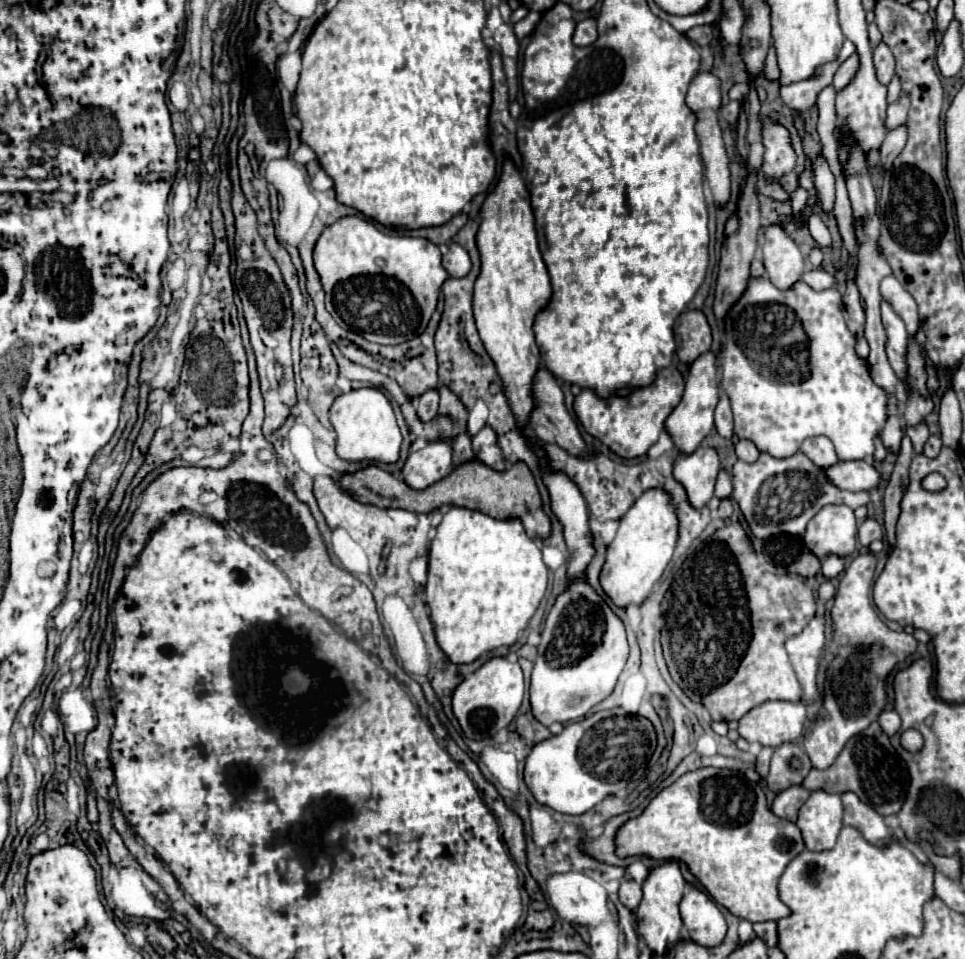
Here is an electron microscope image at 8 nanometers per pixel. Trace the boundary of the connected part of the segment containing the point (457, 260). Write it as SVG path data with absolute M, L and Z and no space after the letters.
M451 243L449 251L443 255L443 267L445 271L449 271L451 277L465 277L471 267L467 251L461 245Z

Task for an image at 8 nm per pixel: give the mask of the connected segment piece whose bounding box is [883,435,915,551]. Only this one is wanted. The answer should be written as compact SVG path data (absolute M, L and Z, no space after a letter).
M903 435L901 449L899 449L897 461L895 461L895 469L891 473L889 485L885 489L885 499L883 499L889 551L895 543L895 523L897 523L897 517L899 517L899 503L901 503L901 495L905 493L905 487L909 485L909 463L911 463L913 455L915 455L915 451L913 451L911 439L907 435Z

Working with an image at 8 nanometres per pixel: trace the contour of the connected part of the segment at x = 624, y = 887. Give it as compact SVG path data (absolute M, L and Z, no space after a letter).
M627 879L627 881L621 883L621 887L619 887L619 901L621 901L627 909L635 911L635 907L641 903L641 899L642 886L639 885L639 883L635 883L633 879Z

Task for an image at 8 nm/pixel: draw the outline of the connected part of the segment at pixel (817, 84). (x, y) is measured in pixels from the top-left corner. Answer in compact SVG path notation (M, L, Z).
M845 39L839 57L833 63L827 63L825 67L821 67L821 71L813 79L807 79L807 81L801 81L801 83L793 83L793 85L787 85L787 87L781 87L781 99L783 99L783 103L789 109L795 109L795 111L807 111L807 109L815 107L817 95L825 87L831 85L831 79L833 79L833 75L835 75L835 71L839 67L839 63L843 63L853 53L855 53L855 45L849 39Z

